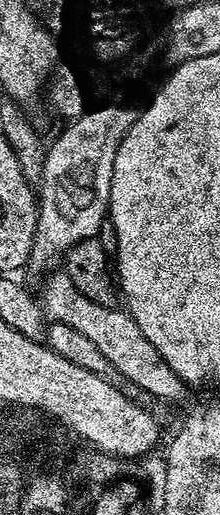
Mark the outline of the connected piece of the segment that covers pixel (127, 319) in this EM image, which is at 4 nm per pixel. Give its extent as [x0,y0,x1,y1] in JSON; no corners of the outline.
[40,270,192,406]

